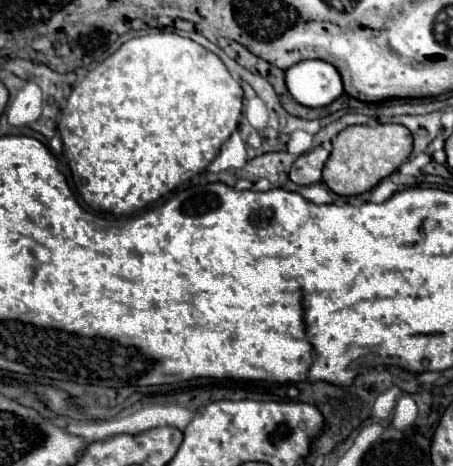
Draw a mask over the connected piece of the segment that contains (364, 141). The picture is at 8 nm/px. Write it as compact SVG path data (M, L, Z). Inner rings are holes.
M379 123L375 127L351 125L333 139L333 151L325 163L323 181L337 195L345 197L361 195L373 189L381 179L397 171L399 165L407 161L411 151L413 151L413 137L411 131L403 125L395 123Z

